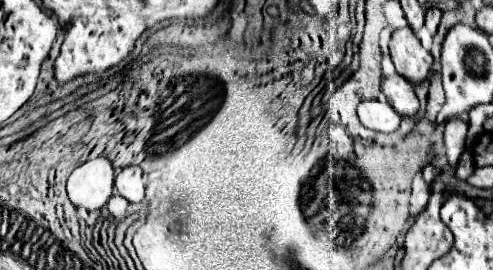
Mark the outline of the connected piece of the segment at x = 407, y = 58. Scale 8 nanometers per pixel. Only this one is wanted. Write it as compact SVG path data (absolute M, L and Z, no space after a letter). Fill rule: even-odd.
M410 26L400 28L390 38L390 56L396 72L412 84L420 84L432 66L432 54L424 50Z

